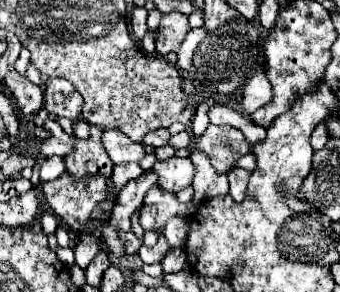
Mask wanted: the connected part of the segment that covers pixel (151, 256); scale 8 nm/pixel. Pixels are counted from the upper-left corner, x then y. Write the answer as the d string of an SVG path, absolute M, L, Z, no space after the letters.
M159 233L159 235L157 235L157 243L155 243L153 247L143 245L143 247L139 249L139 257L141 257L143 263L157 263L157 261L161 261L161 259L165 257L167 251L169 251L169 243L167 243L165 235Z

